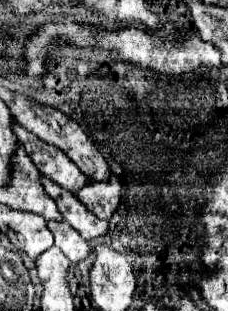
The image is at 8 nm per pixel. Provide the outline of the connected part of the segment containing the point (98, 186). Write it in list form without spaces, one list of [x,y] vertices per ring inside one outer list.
[[[112,174],[108,180],[102,180],[102,182],[88,180],[88,184],[84,184],[84,188],[80,188],[80,192],[76,192],[76,196],[98,218],[108,220],[120,204],[120,190],[122,190],[122,182],[116,178],[116,174]]]

